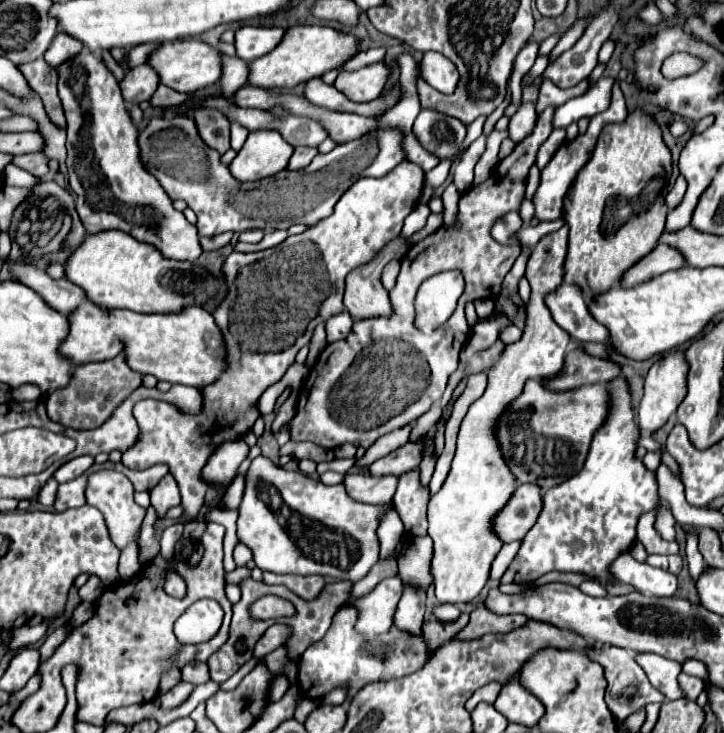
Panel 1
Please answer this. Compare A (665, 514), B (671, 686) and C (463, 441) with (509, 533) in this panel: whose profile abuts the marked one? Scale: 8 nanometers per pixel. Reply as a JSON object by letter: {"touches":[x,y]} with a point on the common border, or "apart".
{"A":"apart","B":"apart","C":{"touches":[497,513]}}

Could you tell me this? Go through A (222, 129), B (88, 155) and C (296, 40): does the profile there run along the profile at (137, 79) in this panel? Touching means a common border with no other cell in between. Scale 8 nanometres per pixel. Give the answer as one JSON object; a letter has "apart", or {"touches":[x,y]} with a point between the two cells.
{"A":"apart","B":{"touches":[122,95]},"C":"apart"}

